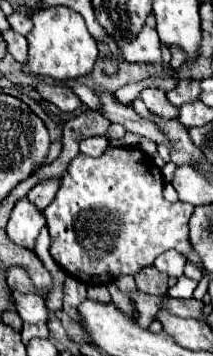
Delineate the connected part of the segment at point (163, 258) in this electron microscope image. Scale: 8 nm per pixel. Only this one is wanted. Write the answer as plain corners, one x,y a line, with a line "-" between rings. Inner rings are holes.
168,250
168,252
160,254
160,256
154,260
154,266
156,266
160,272
164,272
164,274
168,274
168,276
176,276
176,278
180,278
180,276
184,274
184,264
186,264
184,254
180,254
180,252
176,252
176,250

